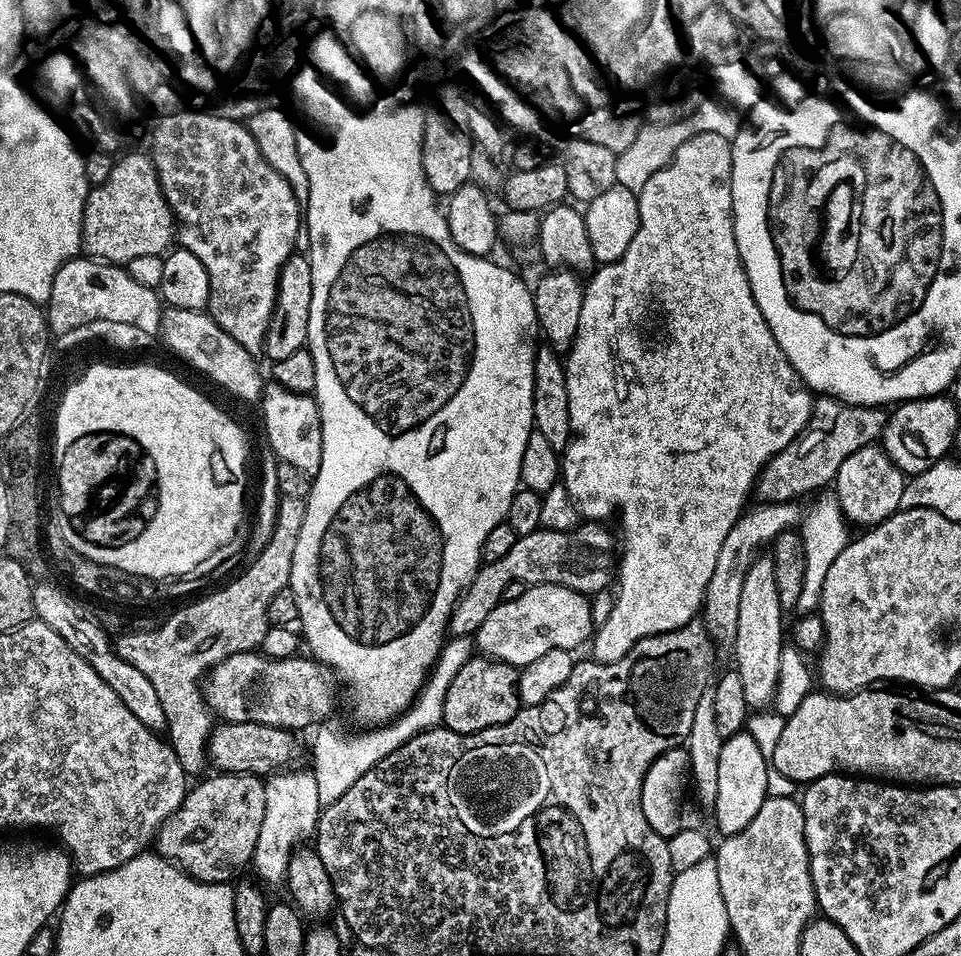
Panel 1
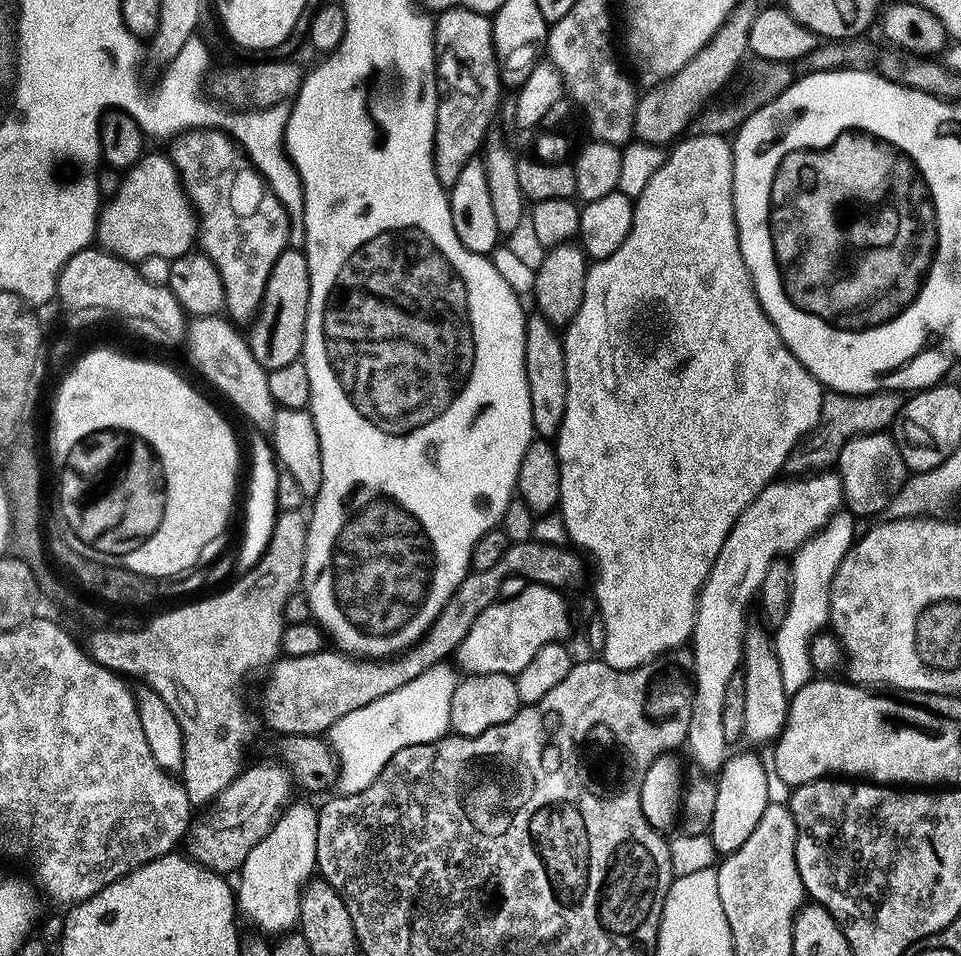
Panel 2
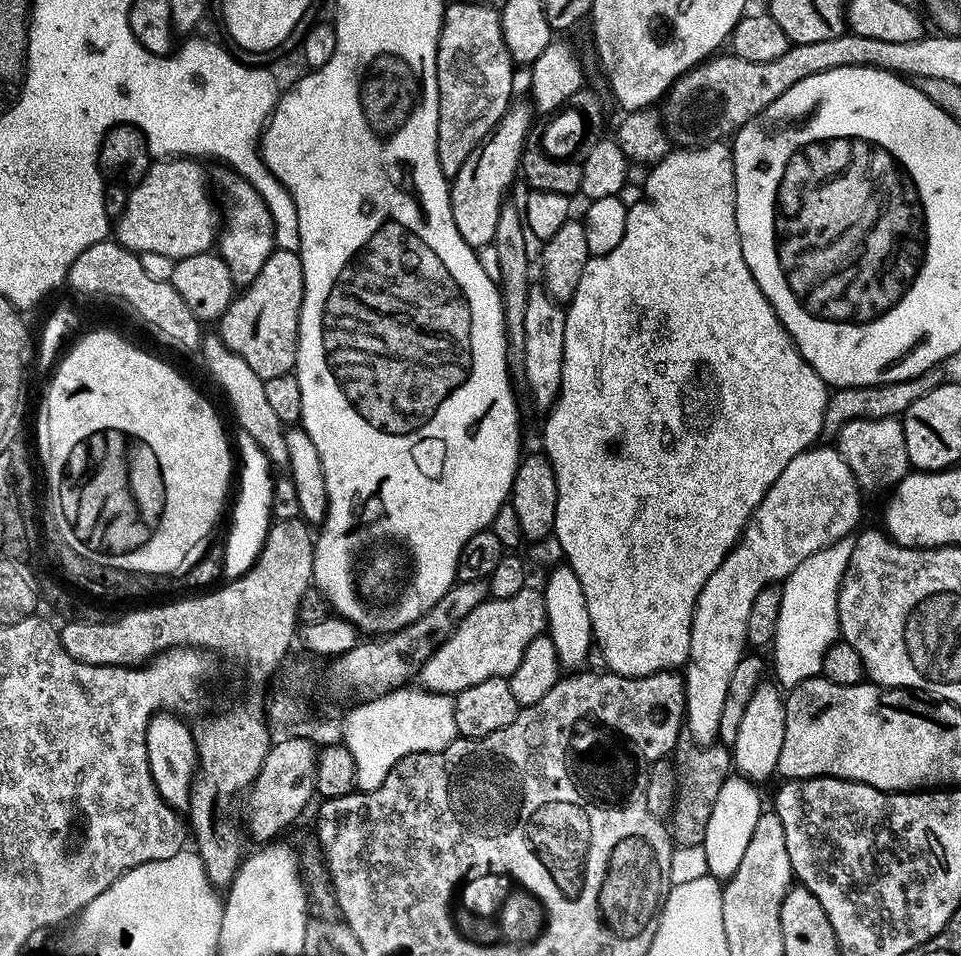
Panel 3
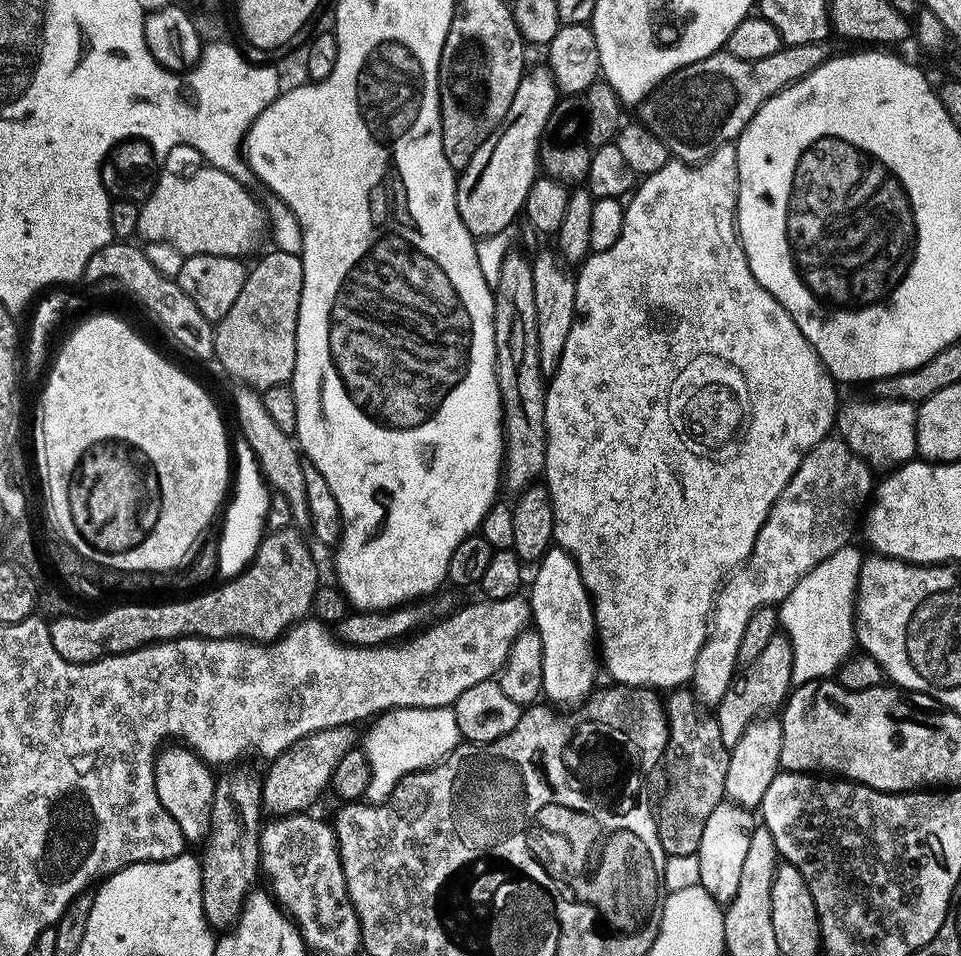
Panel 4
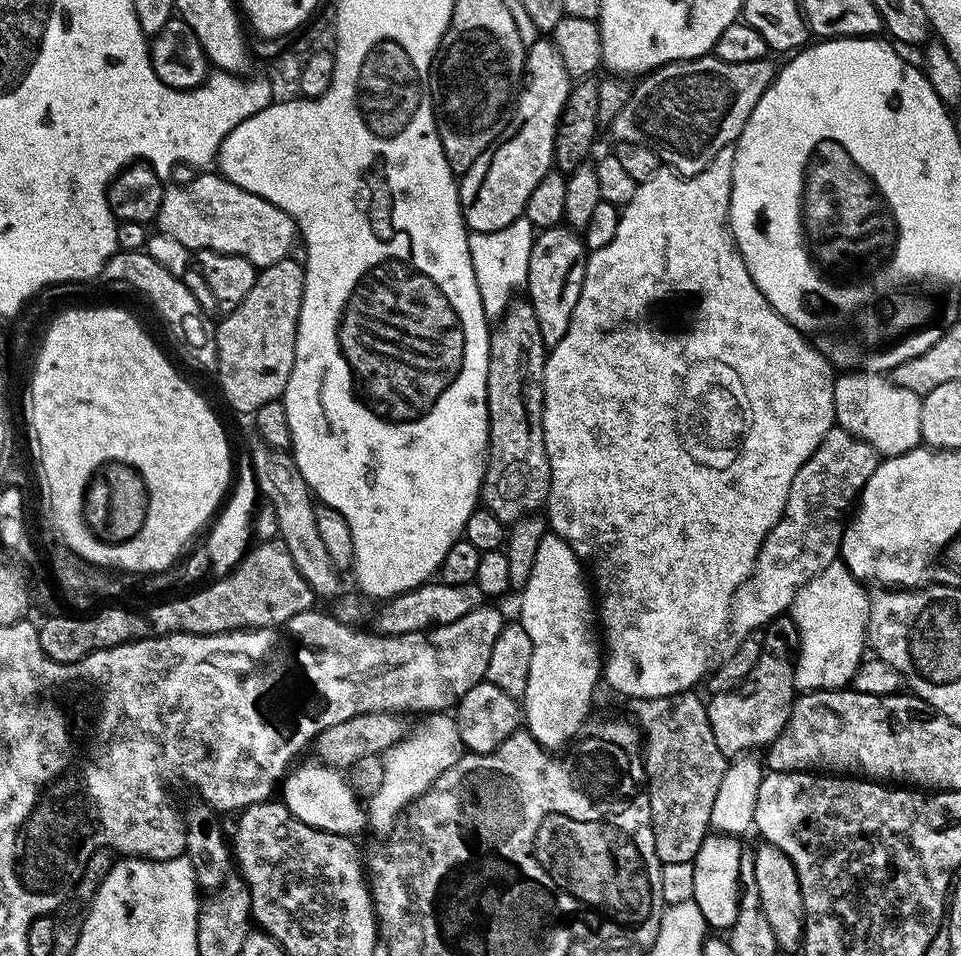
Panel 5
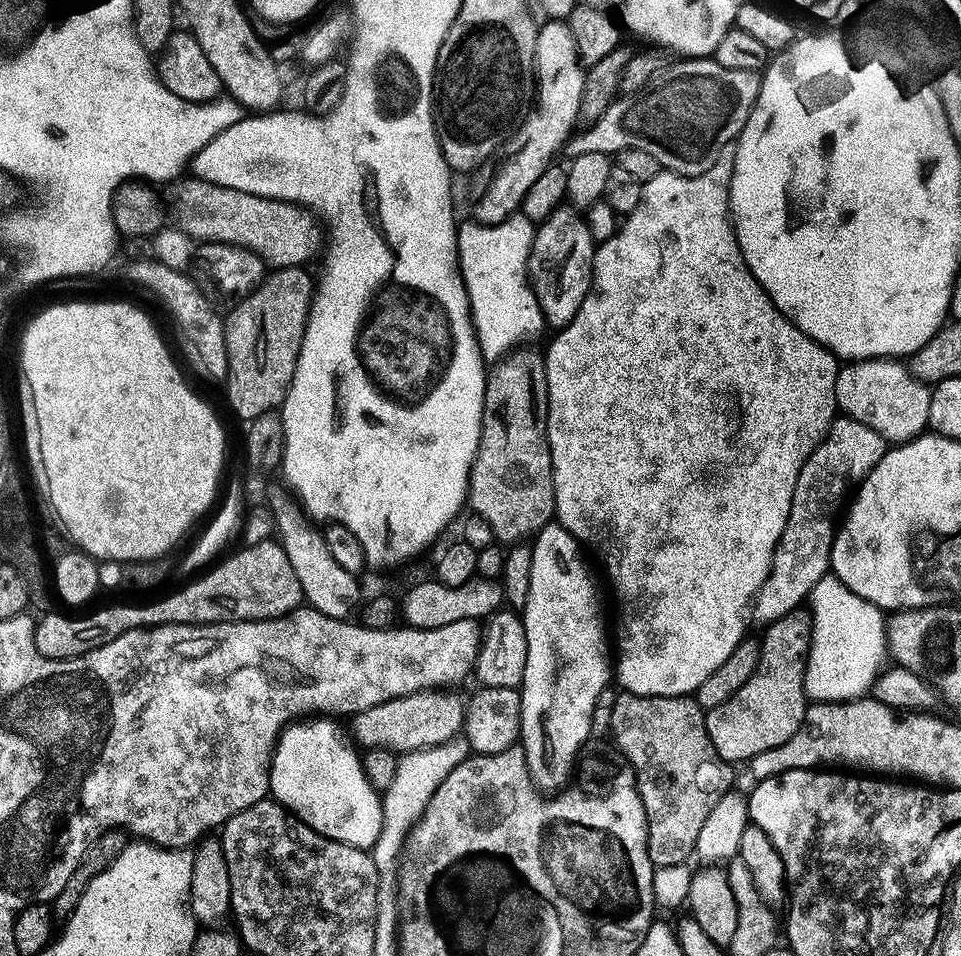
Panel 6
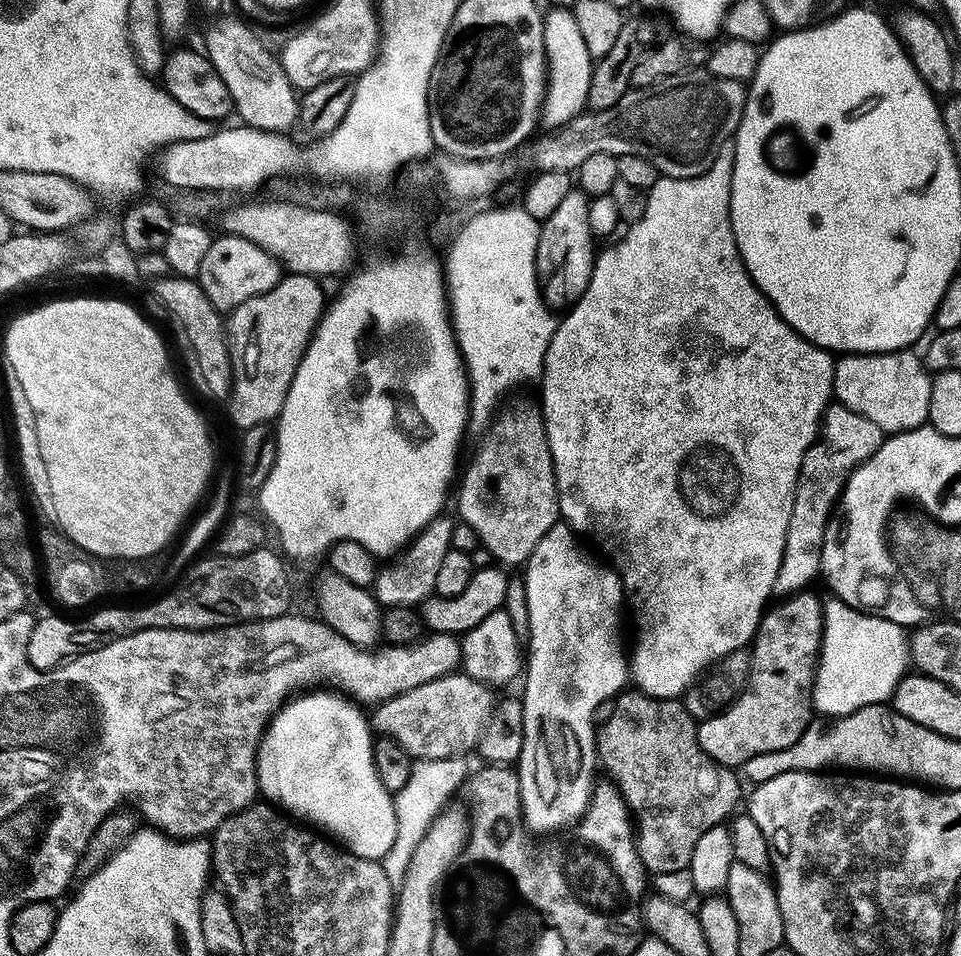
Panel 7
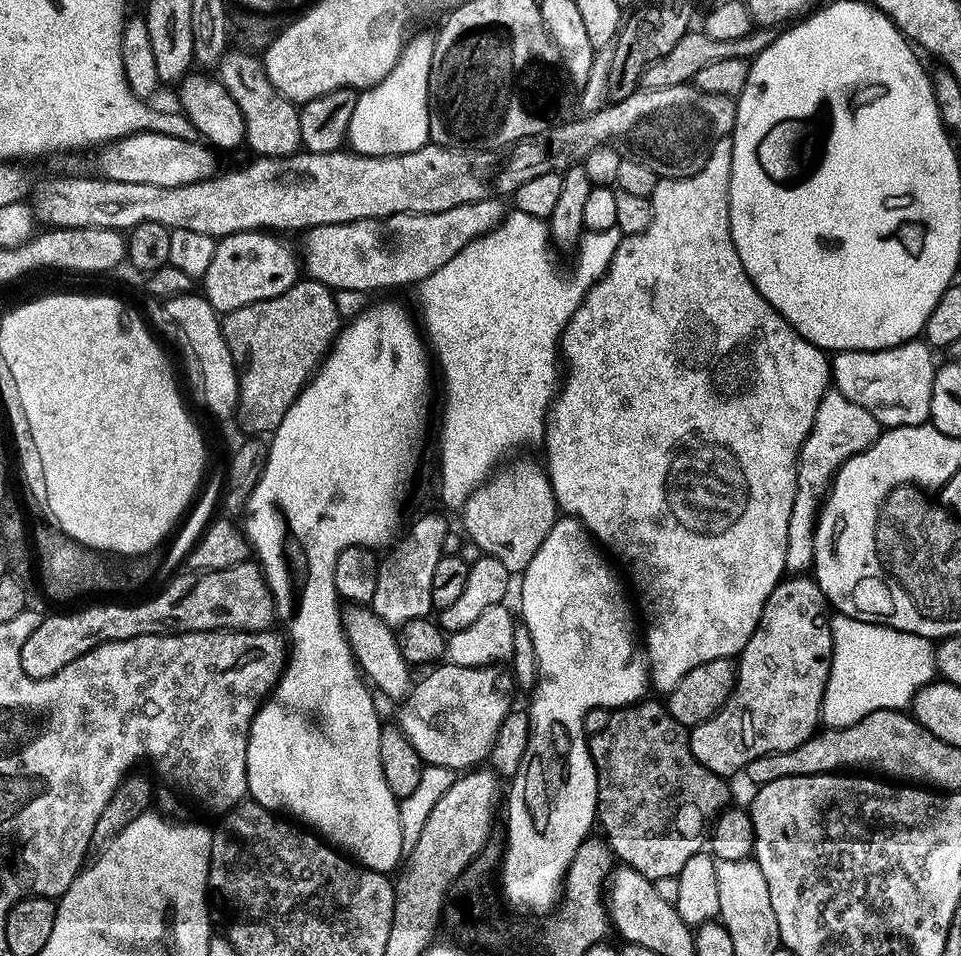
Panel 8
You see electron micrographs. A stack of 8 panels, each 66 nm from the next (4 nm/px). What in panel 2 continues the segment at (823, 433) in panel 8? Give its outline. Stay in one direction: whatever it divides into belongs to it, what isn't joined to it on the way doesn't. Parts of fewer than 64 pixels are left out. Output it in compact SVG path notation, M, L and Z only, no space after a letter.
M821 470L784 479L777 478L766 485L754 502L738 514L738 522L726 534L726 542L722 542L722 550L718 550L718 558L714 558L714 566L696 600L696 621L690 637L694 687L686 749L704 774L719 773L730 755L730 741L722 730L722 706L730 682L742 668L748 603L753 603L762 578L766 578L766 570L774 561L791 557L817 536L844 504L839 471Z

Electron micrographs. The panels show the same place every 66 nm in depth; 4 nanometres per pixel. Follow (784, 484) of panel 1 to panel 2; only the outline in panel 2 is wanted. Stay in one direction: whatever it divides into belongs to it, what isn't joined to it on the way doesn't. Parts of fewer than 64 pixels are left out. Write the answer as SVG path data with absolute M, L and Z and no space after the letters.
M825 391L824 405L818 422L812 427L810 435L797 444L789 454L787 471L792 474L815 474L835 465L842 454L842 446L855 436L865 436L875 432L888 432L902 410L905 397L899 392L871 392L861 396L851 396L845 392Z

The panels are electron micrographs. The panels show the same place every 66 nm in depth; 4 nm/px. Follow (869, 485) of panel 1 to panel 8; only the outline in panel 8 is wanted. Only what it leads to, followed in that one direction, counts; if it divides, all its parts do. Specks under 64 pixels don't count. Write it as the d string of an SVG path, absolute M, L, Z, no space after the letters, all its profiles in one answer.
M920 338L873 352L837 352L830 360L830 380L835 391L846 394L850 402L858 402L862 410L870 410L885 429L927 424L932 414L930 398L936 391L938 367L932 356L933 349Z

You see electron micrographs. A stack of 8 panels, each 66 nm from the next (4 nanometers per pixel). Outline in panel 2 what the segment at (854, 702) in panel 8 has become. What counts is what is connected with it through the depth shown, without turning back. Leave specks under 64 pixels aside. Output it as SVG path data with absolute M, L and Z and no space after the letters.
M837 514L828 521L823 530L812 537L808 543L802 545L791 557L792 565L792 589L790 590L790 606L786 618L782 618L780 624L774 628L774 643L778 654L778 666L782 670L782 686L791 694L798 691L802 686L806 686L808 681L813 679L814 671L811 666L810 650L812 639L820 632L825 631L829 623L828 611L830 610L830 590L832 589L832 579L842 562L842 558L852 549L854 541L857 539L858 531L854 525L853 517L848 514Z

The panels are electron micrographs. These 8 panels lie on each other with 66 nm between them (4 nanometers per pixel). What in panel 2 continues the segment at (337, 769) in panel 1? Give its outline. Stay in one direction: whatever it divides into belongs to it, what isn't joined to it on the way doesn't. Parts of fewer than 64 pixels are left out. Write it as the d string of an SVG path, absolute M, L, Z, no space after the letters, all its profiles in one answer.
M451 661L435 663L413 682L344 714L332 724L326 733L326 740L337 758L337 793L343 796L361 793L374 782L386 762L399 750L406 746L435 743L447 735L452 725L450 702L459 681L459 671Z

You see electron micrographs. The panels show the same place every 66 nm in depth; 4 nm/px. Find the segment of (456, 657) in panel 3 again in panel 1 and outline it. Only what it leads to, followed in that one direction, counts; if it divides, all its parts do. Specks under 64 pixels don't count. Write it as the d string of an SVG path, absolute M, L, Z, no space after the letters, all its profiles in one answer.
M530 584L521 597L503 600L494 606L486 622L482 622L476 632L475 639L476 647L483 655L513 664L521 670L555 648L576 650L593 632L590 600L585 593L575 592L566 586Z

